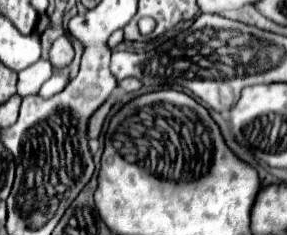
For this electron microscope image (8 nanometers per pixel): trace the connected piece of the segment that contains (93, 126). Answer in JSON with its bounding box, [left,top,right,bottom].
[87,97,115,139]

